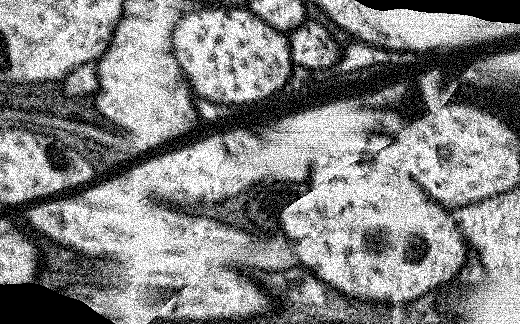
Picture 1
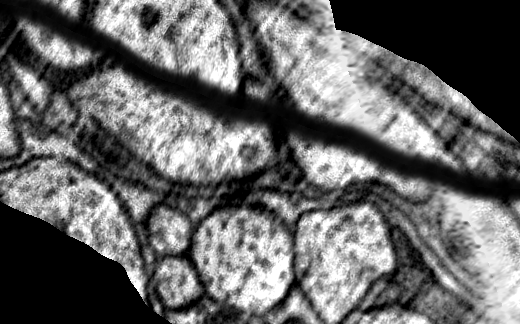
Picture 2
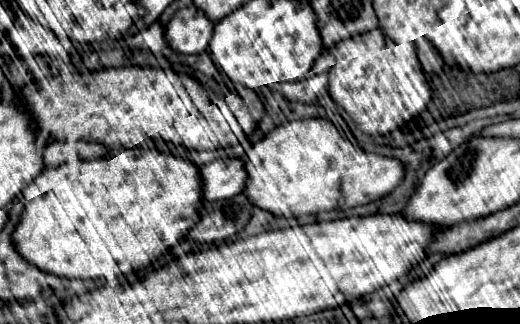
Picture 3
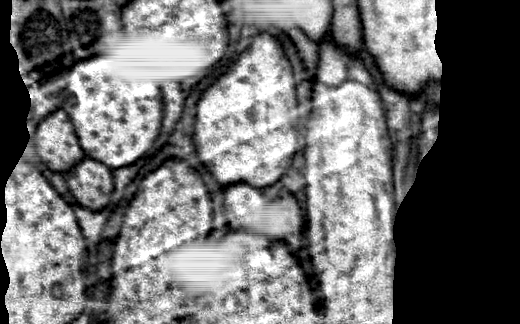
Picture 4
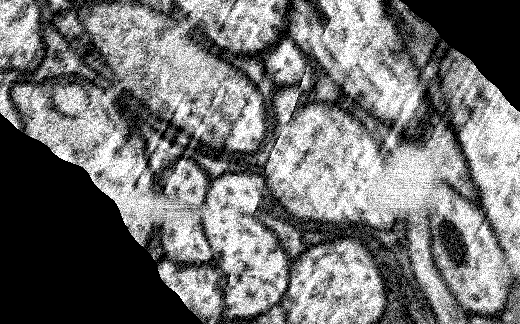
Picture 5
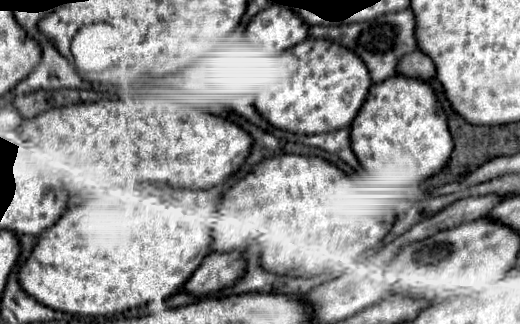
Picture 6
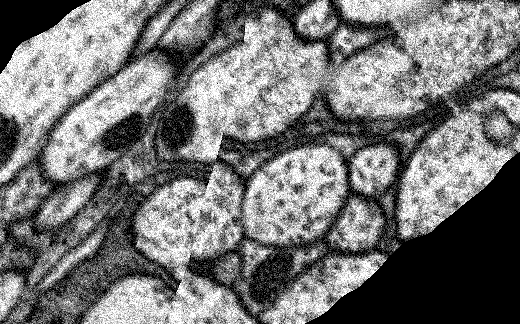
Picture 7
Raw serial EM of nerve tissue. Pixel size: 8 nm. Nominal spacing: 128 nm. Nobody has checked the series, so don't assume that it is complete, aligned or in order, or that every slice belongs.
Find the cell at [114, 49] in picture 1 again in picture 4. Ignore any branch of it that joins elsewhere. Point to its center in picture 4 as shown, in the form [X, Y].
[178, 29]

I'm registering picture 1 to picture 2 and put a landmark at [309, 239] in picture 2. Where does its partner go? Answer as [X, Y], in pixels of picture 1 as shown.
[193, 107]

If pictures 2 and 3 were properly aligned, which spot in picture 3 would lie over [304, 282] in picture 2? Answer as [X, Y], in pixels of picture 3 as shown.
[337, 47]

